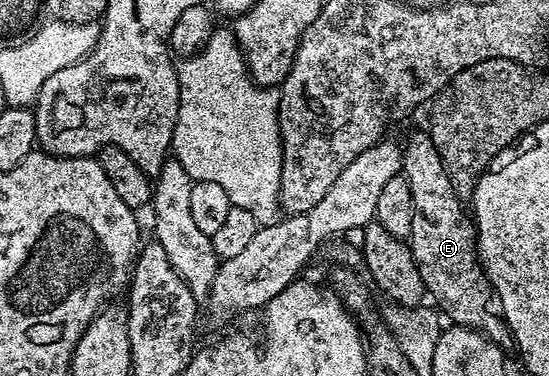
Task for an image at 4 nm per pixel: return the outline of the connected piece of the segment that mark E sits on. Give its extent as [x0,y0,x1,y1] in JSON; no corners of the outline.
[402,130,510,344]

